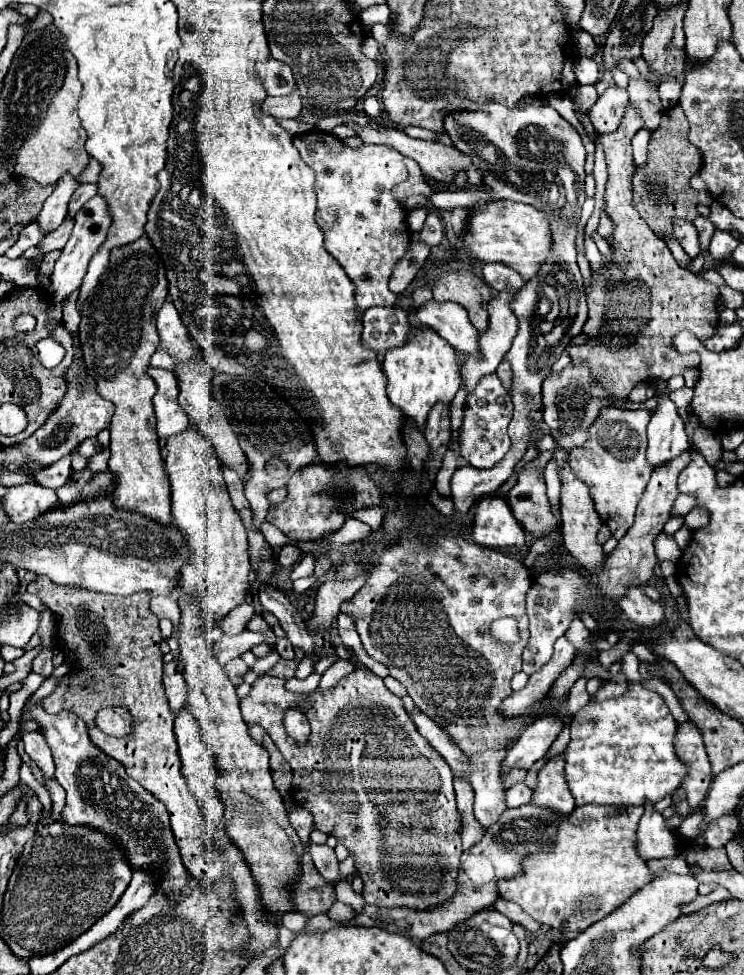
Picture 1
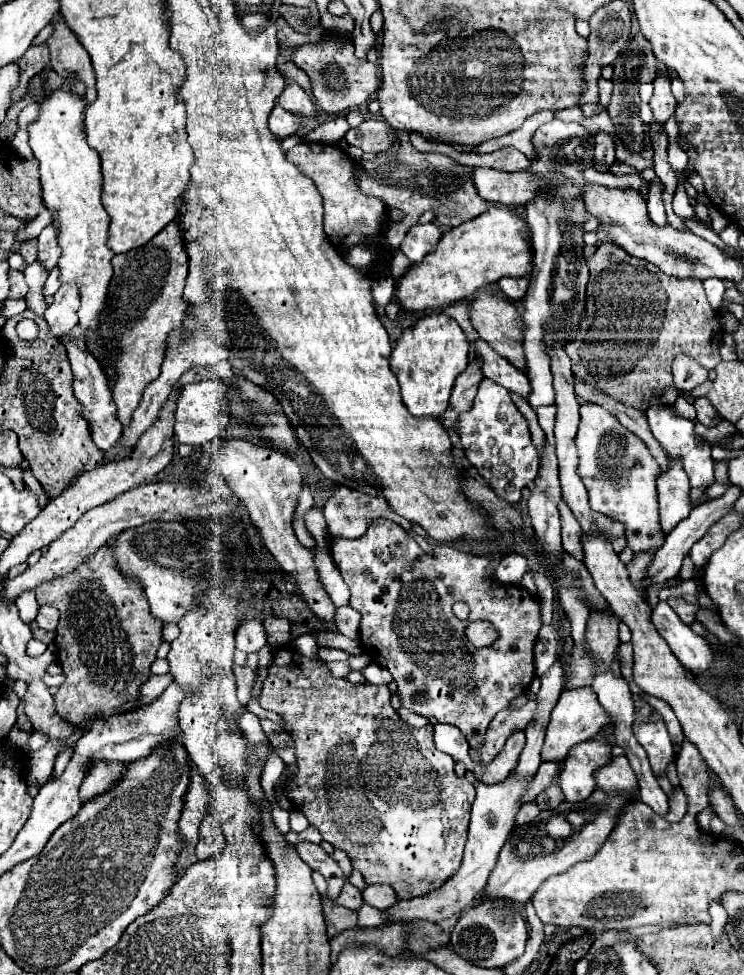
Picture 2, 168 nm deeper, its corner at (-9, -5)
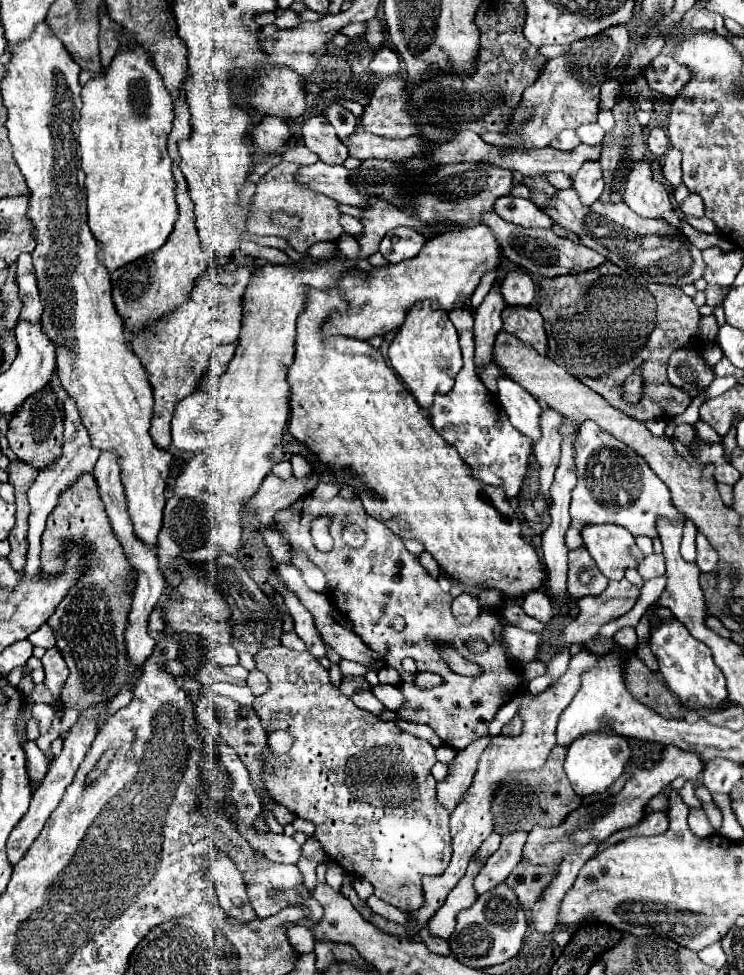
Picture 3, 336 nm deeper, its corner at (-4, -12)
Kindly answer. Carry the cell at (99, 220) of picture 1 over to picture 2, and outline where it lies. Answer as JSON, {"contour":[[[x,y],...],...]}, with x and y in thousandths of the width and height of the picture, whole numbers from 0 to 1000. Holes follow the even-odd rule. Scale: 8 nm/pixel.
{"contour":[[[82,291],[79,299],[71,304],[71,310],[58,324],[66,334],[66,345],[71,349],[82,349],[103,332],[103,316],[106,299],[101,299],[101,291]]]}

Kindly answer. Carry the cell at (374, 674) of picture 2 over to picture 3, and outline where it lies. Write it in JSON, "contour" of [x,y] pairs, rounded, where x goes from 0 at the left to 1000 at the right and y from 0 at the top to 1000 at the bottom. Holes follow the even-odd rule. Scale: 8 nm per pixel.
{"contour":[[[508,701],[508,703],[500,703],[497,707],[500,707],[500,711],[503,711],[513,721],[516,721],[516,725],[522,725],[522,727],[527,727],[527,729],[538,727],[543,715],[540,715],[540,711],[538,711],[535,705]]]}

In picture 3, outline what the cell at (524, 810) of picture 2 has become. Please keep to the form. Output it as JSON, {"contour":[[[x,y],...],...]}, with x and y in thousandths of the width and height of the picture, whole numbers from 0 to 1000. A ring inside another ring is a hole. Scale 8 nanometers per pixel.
{"contour":[[[688,852],[675,858],[669,873],[656,879],[651,891],[637,902],[637,912],[642,914],[642,918],[669,910],[683,902],[685,893],[702,881],[702,869],[707,865],[707,856],[710,856],[707,852]]]}

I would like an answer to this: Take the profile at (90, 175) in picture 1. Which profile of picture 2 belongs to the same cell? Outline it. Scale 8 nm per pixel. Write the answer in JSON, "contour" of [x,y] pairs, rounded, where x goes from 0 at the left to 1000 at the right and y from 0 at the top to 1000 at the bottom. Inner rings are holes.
{"contour":[[[60,214],[51,222],[43,225],[36,231],[23,237],[23,249],[50,244],[55,237],[71,227],[74,215]]]}

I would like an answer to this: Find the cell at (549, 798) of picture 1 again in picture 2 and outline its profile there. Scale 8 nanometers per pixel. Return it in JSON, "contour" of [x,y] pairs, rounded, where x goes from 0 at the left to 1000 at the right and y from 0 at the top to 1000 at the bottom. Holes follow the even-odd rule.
{"contour":[[[813,757],[778,761],[759,777],[759,790],[751,796],[762,823],[781,823],[800,810],[800,790],[824,779],[821,763]]]}

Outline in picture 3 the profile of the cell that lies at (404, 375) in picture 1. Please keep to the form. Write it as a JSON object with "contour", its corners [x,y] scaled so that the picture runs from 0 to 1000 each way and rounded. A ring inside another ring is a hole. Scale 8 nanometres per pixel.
{"contour":[[[575,309],[559,311],[532,342],[522,358],[522,368],[538,389],[546,393],[548,401],[556,405],[567,419],[578,419],[583,405],[597,405],[608,399],[613,385],[621,378],[621,362],[616,352],[616,342],[602,327],[599,319],[581,317]]]}

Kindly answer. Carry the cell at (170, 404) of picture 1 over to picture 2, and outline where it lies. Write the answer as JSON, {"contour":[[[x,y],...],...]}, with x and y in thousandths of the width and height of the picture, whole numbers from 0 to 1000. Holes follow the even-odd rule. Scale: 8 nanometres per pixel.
{"contour":[[[284,388],[284,390],[246,396],[235,421],[235,451],[241,455],[265,457],[292,449],[305,435],[305,427],[300,425],[302,404],[305,404],[305,392],[297,388]]]}

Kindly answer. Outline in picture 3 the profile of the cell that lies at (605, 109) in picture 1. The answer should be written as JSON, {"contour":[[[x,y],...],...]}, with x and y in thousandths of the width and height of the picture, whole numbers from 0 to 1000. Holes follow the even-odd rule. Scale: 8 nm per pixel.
{"contour":[[[804,165],[785,167],[780,175],[772,179],[772,194],[777,196],[777,202],[785,210],[796,210],[809,194],[812,194],[812,184],[809,184],[809,171]]]}

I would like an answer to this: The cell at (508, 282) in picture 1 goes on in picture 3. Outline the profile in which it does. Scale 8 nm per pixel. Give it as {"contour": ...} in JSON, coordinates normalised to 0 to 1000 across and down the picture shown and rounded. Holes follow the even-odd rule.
{"contour":[[[685,278],[672,292],[672,298],[680,313],[702,313],[702,315],[710,315],[720,303],[718,290],[712,282],[704,278]]]}

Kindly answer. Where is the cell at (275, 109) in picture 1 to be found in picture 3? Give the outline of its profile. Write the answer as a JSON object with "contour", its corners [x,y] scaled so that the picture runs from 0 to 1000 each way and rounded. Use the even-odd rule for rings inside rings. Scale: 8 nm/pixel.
{"contour":[[[368,118],[355,120],[341,132],[339,143],[344,149],[349,149],[358,157],[371,157],[376,151],[390,143],[390,132],[382,122],[374,122]]]}

